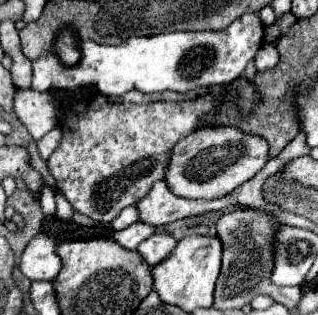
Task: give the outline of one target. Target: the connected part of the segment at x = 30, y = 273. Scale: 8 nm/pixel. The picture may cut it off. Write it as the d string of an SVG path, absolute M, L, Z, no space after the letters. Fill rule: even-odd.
M35 235L23 251L21 257L21 273L31 281L53 281L61 269L61 259L55 253L57 241L47 235Z

